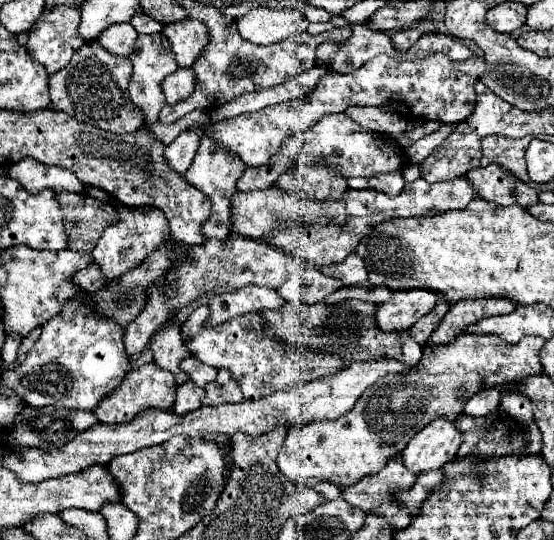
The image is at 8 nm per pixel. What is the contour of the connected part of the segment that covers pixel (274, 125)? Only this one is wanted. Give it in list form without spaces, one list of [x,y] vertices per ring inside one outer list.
[[[434,53],[426,59],[416,61],[398,61],[388,55],[378,55],[352,73],[328,71],[326,77],[318,79],[308,95],[290,99],[290,103],[278,103],[256,113],[242,113],[238,117],[220,121],[208,127],[206,135],[218,139],[218,143],[236,153],[248,167],[258,167],[268,163],[268,159],[280,149],[284,139],[296,133],[304,133],[314,127],[318,119],[330,113],[344,113],[348,107],[354,105],[390,107],[404,115],[408,121],[458,123],[470,117],[476,103],[474,85],[486,71],[482,55],[474,55],[462,63],[454,63],[442,53]]]

